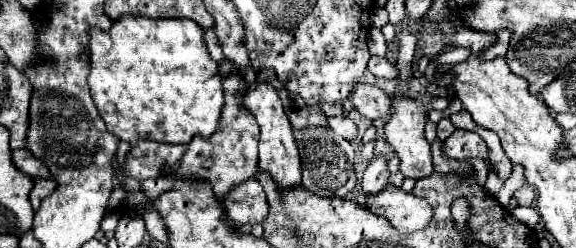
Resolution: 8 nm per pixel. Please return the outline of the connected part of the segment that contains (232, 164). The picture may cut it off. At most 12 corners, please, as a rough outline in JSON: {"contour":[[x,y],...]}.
{"contour":[[233,69],[213,137],[193,137],[171,179],[141,181],[149,201],[175,179],[209,181],[219,205],[257,175],[259,125]]}

